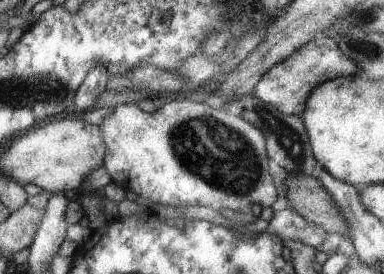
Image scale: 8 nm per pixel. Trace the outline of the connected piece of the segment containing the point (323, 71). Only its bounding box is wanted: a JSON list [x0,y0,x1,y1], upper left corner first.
[254,35,358,116]

